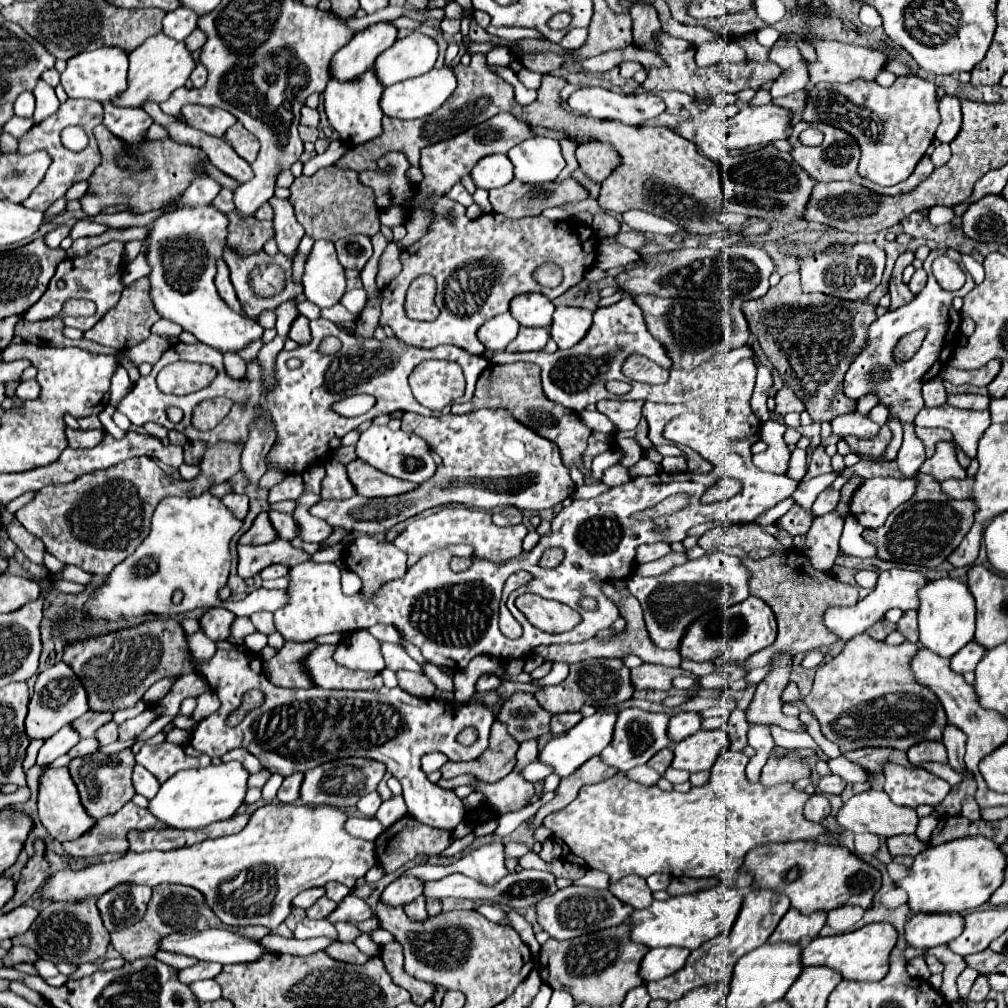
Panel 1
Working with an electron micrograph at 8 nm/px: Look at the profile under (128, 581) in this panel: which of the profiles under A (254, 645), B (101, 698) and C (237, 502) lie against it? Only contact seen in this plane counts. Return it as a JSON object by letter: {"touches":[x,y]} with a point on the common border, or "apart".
{"A":"apart","B":{"touches":[166,615]},"C":{"touches":[230,510]}}

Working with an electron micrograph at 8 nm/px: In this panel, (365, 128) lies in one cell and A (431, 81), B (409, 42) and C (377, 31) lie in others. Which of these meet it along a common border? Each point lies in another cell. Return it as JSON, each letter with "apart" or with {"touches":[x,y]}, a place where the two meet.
{"A":{"touches":[380,101]},"B":{"touches":[378,77]},"C":{"touches":[352,80]}}

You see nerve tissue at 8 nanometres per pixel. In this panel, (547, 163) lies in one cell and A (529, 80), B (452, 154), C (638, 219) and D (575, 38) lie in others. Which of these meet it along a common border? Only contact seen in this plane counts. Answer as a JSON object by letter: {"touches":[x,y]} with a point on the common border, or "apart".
{"A":"apart","B":{"touches":[520,142]},"C":"apart","D":"apart"}

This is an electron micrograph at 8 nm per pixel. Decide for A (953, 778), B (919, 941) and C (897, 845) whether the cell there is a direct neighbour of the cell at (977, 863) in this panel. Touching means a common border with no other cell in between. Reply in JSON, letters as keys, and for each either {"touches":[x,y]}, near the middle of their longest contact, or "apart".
{"A":"apart","B":{"touches":[938,913]},"C":{"touches":[922,851]}}

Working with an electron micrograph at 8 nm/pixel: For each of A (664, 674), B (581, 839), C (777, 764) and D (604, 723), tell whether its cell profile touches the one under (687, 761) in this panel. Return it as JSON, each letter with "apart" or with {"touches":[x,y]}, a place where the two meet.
{"A":"apart","B":{"touches":[718,755]},"C":"apart","D":"apart"}

